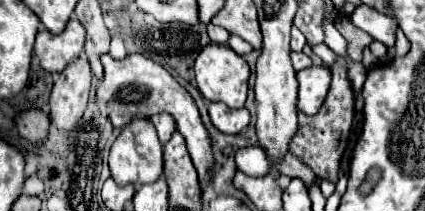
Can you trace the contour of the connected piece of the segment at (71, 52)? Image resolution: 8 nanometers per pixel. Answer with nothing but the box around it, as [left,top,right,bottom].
[35,17,85,73]

